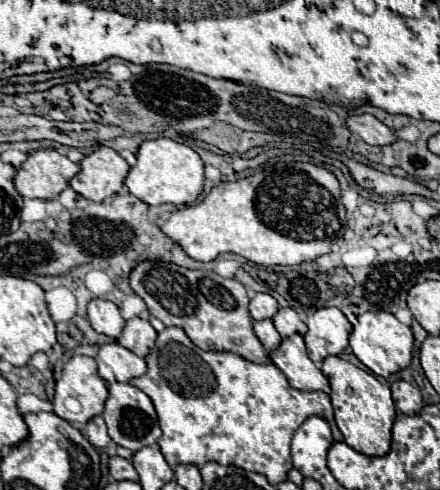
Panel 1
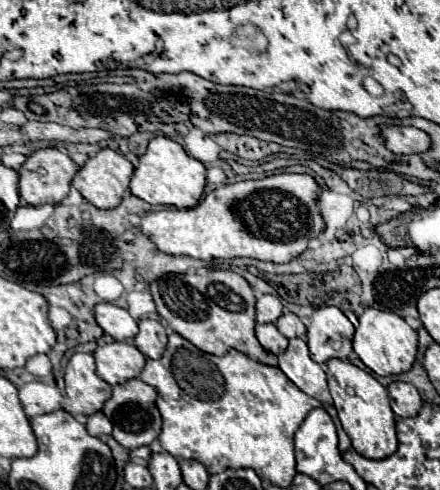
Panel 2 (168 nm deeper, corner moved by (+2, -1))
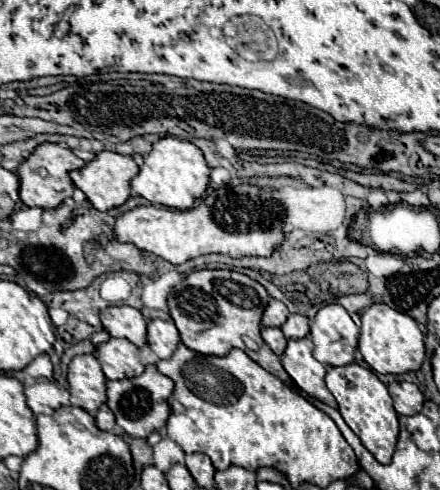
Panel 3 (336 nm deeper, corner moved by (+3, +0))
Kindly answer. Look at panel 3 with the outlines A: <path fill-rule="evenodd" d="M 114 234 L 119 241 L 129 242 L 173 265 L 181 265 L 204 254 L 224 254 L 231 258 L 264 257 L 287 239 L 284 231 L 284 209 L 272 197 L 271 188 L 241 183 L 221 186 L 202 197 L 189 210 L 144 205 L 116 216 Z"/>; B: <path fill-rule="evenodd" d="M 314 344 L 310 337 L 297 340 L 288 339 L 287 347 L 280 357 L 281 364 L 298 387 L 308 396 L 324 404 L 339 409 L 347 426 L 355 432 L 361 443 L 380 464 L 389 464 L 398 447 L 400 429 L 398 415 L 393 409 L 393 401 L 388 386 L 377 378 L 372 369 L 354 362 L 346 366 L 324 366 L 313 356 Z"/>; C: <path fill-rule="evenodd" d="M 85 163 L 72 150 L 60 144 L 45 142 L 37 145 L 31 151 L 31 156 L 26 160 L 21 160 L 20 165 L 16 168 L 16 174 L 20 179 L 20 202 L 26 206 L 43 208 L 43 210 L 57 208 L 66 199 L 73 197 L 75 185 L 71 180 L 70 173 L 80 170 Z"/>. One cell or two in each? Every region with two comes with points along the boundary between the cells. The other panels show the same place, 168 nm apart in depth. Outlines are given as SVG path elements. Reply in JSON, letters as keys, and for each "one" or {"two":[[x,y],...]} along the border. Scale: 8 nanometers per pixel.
{"A":"one","B":{"two":[[327,367],[323,379],[338,407]]},"C":"one"}

